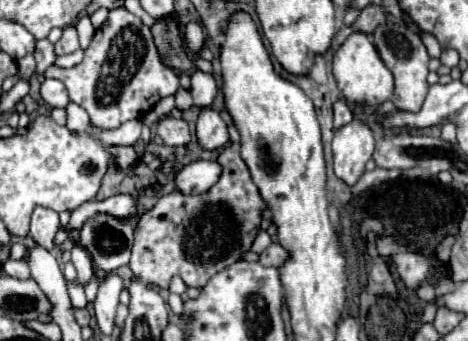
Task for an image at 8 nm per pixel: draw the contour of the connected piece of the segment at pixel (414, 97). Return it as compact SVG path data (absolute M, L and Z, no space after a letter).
M384 23L384 25L378 25L376 31L372 31L372 41L374 41L374 47L380 53L384 65L392 71L392 75L396 79L396 89L394 89L394 95L390 101L402 111L420 111L420 107L426 99L426 93L428 93L426 77L428 77L430 55L426 51L420 35L416 33L416 29L414 27L410 29L408 25L402 25L402 23Z

